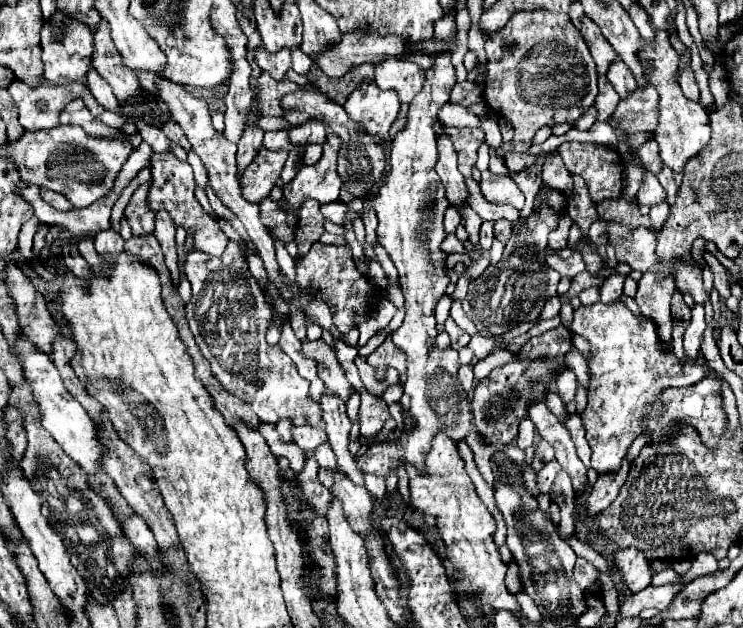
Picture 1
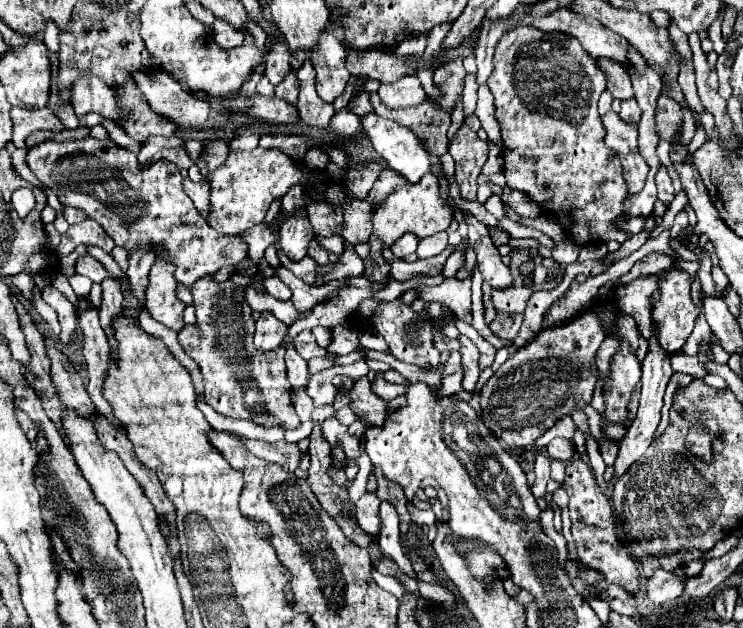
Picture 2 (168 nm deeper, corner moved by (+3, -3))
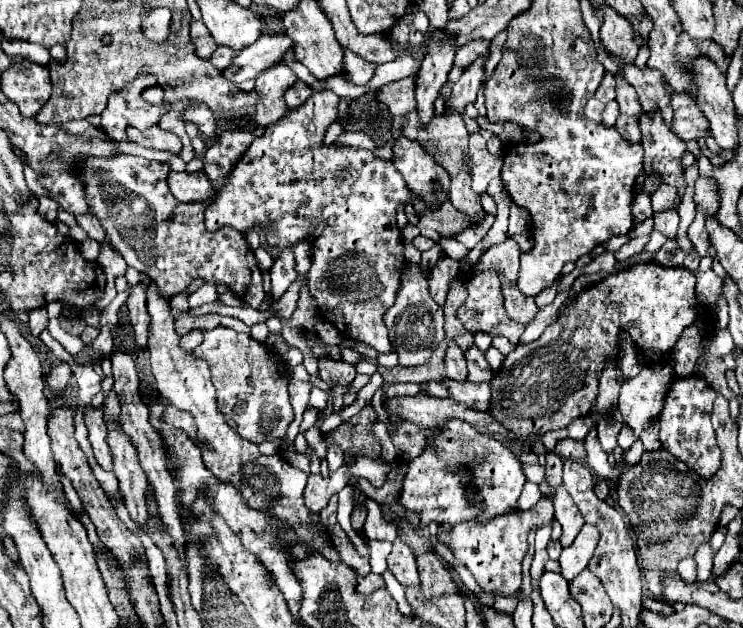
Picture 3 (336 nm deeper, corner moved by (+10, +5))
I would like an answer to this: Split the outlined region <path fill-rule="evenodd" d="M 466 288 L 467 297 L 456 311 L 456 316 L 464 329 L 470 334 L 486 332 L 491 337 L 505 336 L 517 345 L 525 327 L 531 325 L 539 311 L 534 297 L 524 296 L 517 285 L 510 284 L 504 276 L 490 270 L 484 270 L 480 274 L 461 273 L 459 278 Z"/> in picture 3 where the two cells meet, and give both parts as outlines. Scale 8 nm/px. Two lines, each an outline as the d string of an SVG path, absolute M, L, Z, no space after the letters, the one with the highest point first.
M484 270L480 274L461 273L458 279L466 288L467 297L464 304L456 311L456 316L464 329L472 335L486 332L491 337L505 336L512 344L517 345L525 327L515 320L509 319L505 312L503 287L501 287L499 275L499 273L490 270Z
M499 275L501 287L503 287L505 312L509 319L527 327L531 325L539 311L534 297L524 296L517 285L510 284L504 276Z

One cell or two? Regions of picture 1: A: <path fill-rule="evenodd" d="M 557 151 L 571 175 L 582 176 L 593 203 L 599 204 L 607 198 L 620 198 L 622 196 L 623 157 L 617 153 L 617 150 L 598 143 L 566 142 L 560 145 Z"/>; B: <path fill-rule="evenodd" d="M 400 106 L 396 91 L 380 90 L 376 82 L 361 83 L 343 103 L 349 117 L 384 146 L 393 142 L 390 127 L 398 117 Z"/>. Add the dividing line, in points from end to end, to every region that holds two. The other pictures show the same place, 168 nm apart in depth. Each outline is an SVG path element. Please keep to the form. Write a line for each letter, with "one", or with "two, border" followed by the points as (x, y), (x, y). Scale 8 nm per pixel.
A: one
B: one

